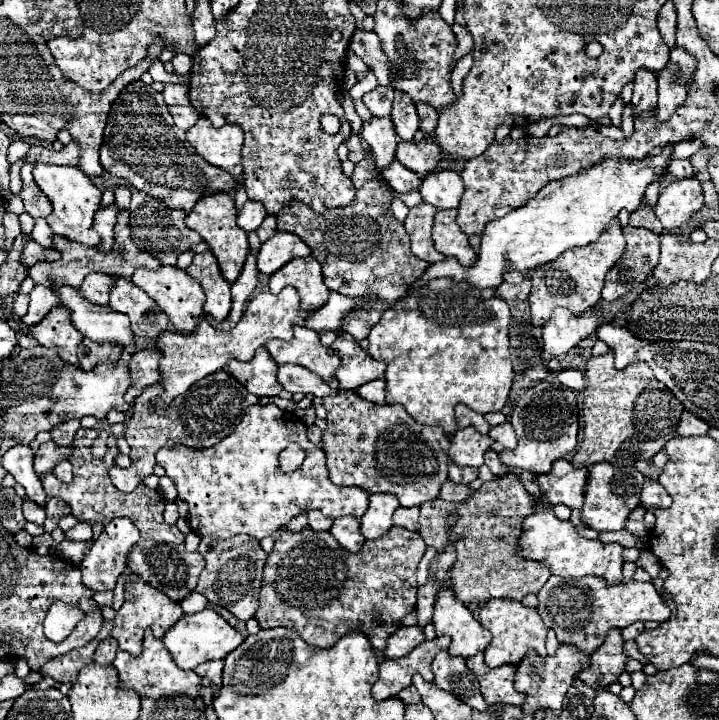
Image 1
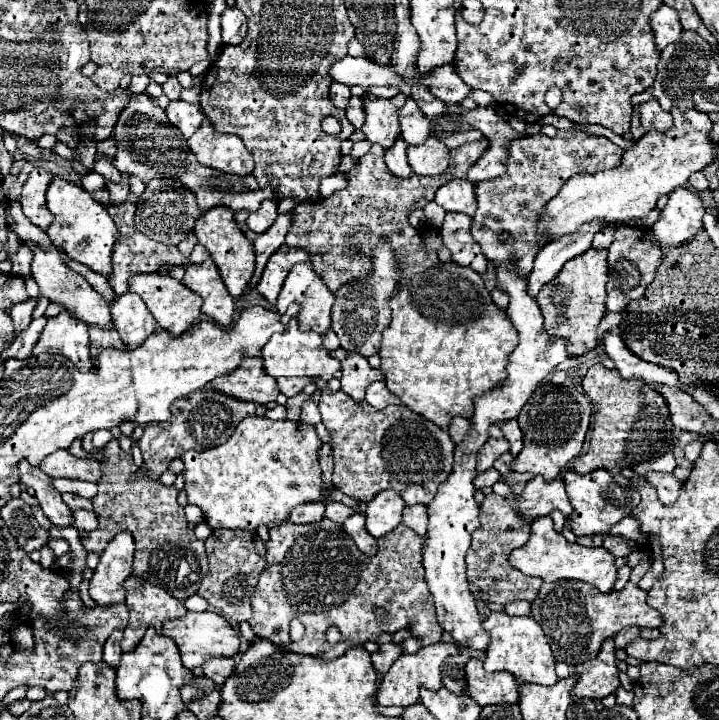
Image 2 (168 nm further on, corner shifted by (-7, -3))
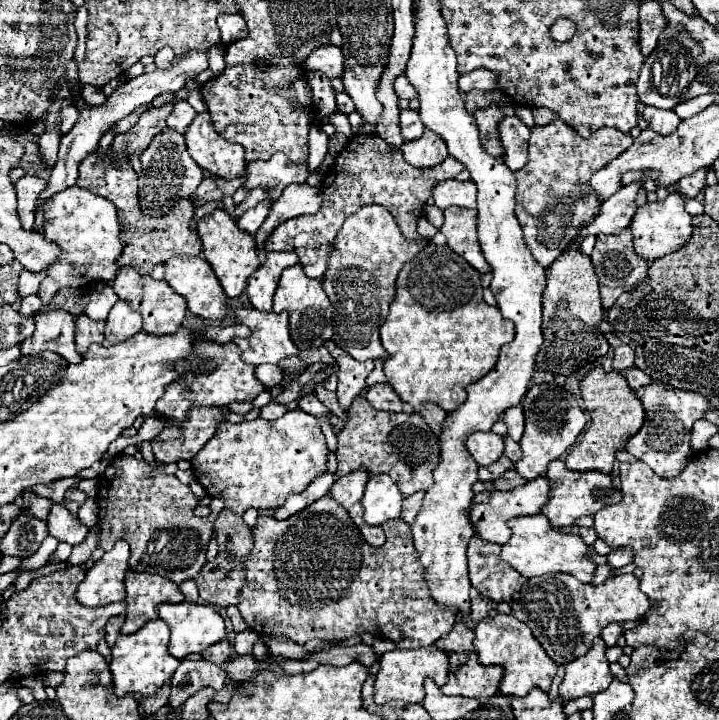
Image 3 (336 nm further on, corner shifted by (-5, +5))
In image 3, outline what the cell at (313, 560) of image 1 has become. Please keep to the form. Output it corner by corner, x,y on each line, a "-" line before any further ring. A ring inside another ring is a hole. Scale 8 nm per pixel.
331,496
309,504
309,508
303,508
281,522
271,516
259,516
257,524
251,528
255,544
243,564
245,584
237,604
247,626
261,636
285,636
301,646
313,638
347,640
369,632
377,638
393,640
397,648
421,648
431,646
435,640
449,634
457,620
457,612
437,608
437,602
425,584
425,570
413,546
409,524
397,518
385,522
383,530
387,542
381,548
369,546
349,512

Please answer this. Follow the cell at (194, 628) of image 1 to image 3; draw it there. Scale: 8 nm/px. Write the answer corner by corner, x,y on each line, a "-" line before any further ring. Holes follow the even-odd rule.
179,602
179,604
159,604
157,614
161,620
167,622
171,630
169,640
169,654
177,660
185,660
191,652
203,652
207,646
223,640
227,636
223,618
207,604
191,604
191,602

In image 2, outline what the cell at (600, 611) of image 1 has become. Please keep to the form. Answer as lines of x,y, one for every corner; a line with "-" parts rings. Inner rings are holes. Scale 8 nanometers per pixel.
557,580
557,582
551,582
551,584
543,584
541,586
539,596
533,600
531,608
533,608
531,616
541,624
545,636
551,642
551,650
553,650
555,660
567,662
567,664
581,664
581,662
587,662
587,660
595,658
599,654
599,648
601,648
603,640
615,636
625,626
659,628
663,624
661,614
647,604
647,592
641,590
633,582
629,582
619,592
613,590
613,592
603,594
603,592
597,592
597,588
591,586
591,584
587,584
587,582
579,582
579,580

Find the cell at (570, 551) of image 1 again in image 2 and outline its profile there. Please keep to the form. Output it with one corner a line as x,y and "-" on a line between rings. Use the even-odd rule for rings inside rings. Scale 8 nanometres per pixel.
541,516
535,522
531,522
531,536
529,540
511,552
509,562
513,568
527,576
539,576
545,582
557,582
557,580
583,580
593,584
599,592
611,592
613,584
617,580
617,566
615,556
607,552
605,548
585,548
575,542
567,542
561,532
553,528
551,516

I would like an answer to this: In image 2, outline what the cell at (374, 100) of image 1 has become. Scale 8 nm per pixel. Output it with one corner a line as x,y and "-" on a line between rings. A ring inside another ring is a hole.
351,96
349,106
345,108
345,112
347,112
349,122
351,122
355,128
361,128
361,126
363,126
365,116
363,116
363,98
361,98
361,96

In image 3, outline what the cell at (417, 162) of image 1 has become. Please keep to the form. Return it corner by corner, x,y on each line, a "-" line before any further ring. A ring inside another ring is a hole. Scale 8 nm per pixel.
427,128
421,138
405,142
401,146
401,152
403,152
405,162
415,168
433,168
449,156
441,136
437,136
435,132
429,132

